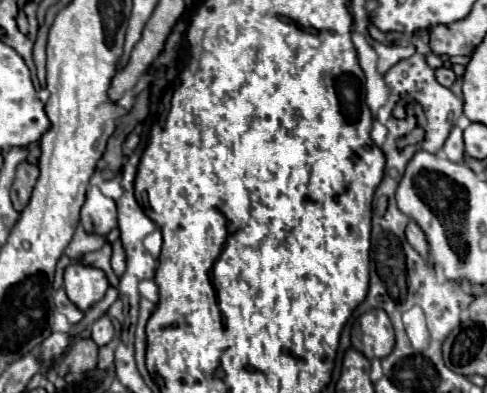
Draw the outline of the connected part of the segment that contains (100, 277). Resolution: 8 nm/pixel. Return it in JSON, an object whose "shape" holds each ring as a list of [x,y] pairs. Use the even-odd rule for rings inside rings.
{"shape":[[[72,263],[66,267],[64,289],[68,299],[80,311],[88,311],[94,303],[98,303],[108,287],[110,285],[106,273],[96,267],[86,267],[80,263]]]}

